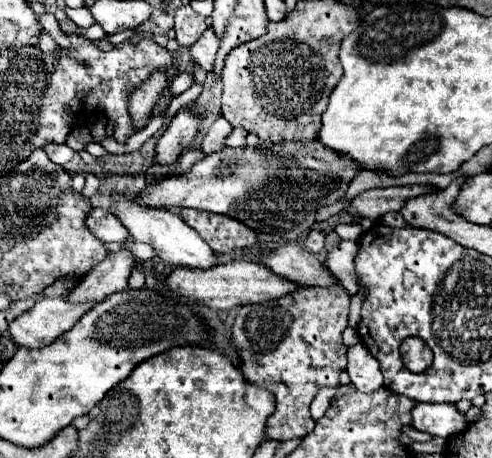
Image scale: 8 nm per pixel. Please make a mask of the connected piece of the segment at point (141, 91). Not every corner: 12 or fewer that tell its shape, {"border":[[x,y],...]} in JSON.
{"border":[[154,72],[132,92],[130,112],[136,128],[148,124],[148,112],[164,90],[166,76]]}

